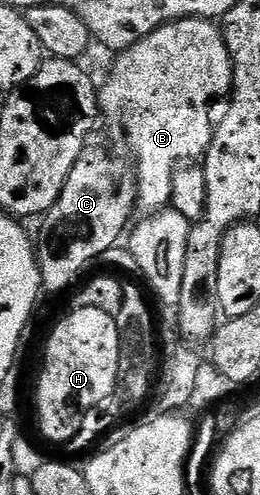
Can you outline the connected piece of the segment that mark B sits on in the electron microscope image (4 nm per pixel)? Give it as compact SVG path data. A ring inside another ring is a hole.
M174 19L156 27L147 37L116 56L113 68L100 84L97 92L99 111L109 115L113 123L121 126L129 151L137 155L137 206L141 213L166 210L173 197L173 174L190 161L200 160L213 140L215 115L209 112L212 103L228 100L233 90L233 63L229 60L229 47L221 36L220 26L211 19Z

